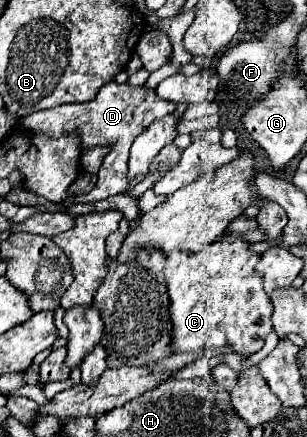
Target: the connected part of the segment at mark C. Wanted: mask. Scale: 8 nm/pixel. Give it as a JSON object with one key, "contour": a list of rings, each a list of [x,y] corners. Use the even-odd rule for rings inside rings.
{"contour":[[[224,234],[220,240],[204,246],[200,252],[186,254],[184,250],[172,250],[164,266],[164,276],[170,294],[170,318],[172,318],[172,352],[202,350],[202,348],[224,348],[230,346],[244,358],[252,356],[264,346],[266,336],[272,332],[272,306],[270,298],[262,288],[262,274],[258,274],[256,264],[260,254],[250,250],[250,242],[240,234]]]}

